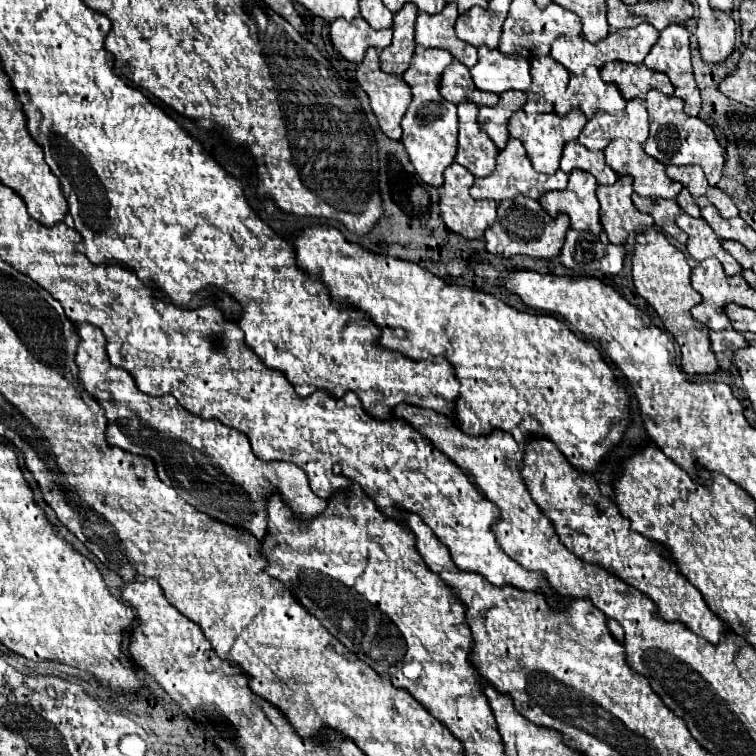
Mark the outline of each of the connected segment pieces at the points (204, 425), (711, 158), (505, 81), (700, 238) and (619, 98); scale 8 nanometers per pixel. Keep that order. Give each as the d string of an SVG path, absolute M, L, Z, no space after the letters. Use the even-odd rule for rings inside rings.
M76 324L76 328L80 334L76 352L80 380L88 392L98 396L96 400L100 400L106 410L108 442L126 452L152 458L160 480L176 488L178 496L196 510L240 530L248 530L258 540L266 534L264 496L268 496L268 492L280 492L302 520L310 520L324 510L324 500L314 496L308 488L308 478L296 464L264 462L256 458L248 444L248 436L242 432L216 418L206 420L182 406L170 406L168 396L160 402L158 398L140 392L132 374L108 362L106 336L100 328L92 324ZM134 418L140 422L140 428L134 428Z
M656 90L646 94L648 102L648 114L650 114L650 136L644 144L644 150L648 156L654 156L662 164L698 164L702 166L710 186L716 186L722 168L724 168L724 150L716 140L714 130L700 118L688 116L682 106L684 102L676 96L664 96Z
M488 46L478 48L478 64L470 70L470 74L478 90L494 94L504 90L528 90L532 84L528 58L490 50Z
M680 212L676 216L676 224L688 234L688 252L692 258L696 258L698 262L704 258L718 258L720 264L724 266L728 276L736 276L742 272L740 264L728 256L728 252L724 252L720 238L712 232L712 228L708 226L708 222L704 218L692 218L684 212Z
M590 66L586 74L570 76L568 96L570 96L570 106L580 108L588 118L594 116L596 110L604 112L624 110L626 104L618 86L612 82L604 82L596 66Z

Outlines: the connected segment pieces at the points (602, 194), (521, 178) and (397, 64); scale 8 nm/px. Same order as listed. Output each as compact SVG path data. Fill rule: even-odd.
M620 176L616 184L596 188L600 202L600 222L612 244L624 244L630 234L648 230L654 220L652 216L638 212L632 204L632 176Z
M510 138L506 148L500 150L498 162L496 162L496 170L490 176L486 176L486 178L476 178L474 186L470 188L470 194L472 194L472 198L490 198L490 200L496 200L496 202L502 202L502 200L512 198L516 194L524 194L528 198L538 200L548 190L564 190L566 188L566 180L568 180L568 174L564 174L562 170L556 170L554 174L536 172L530 166L530 160L526 156L526 150L524 150L522 142L516 140L516 138Z
M404 4L400 12L394 16L394 38L388 48L380 52L380 68L388 74L402 76L410 64L414 54L414 22L416 22L418 8L414 4Z

